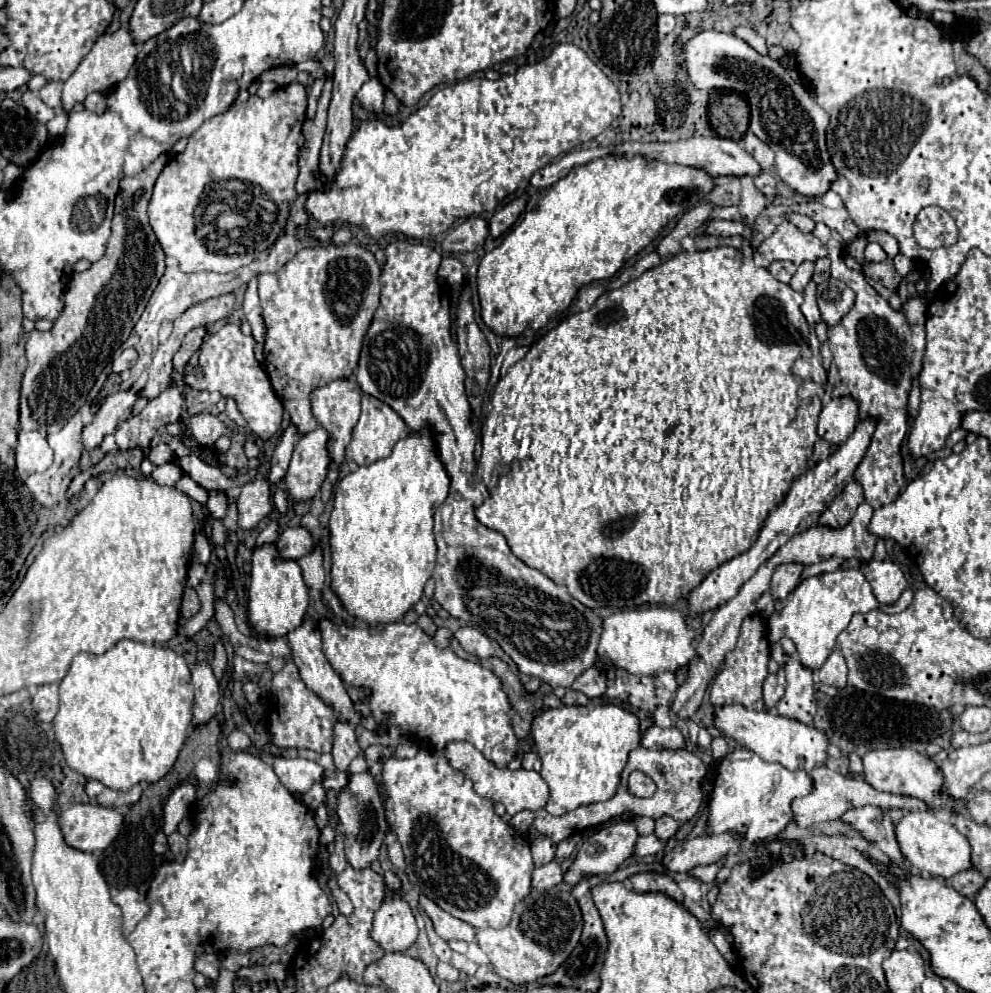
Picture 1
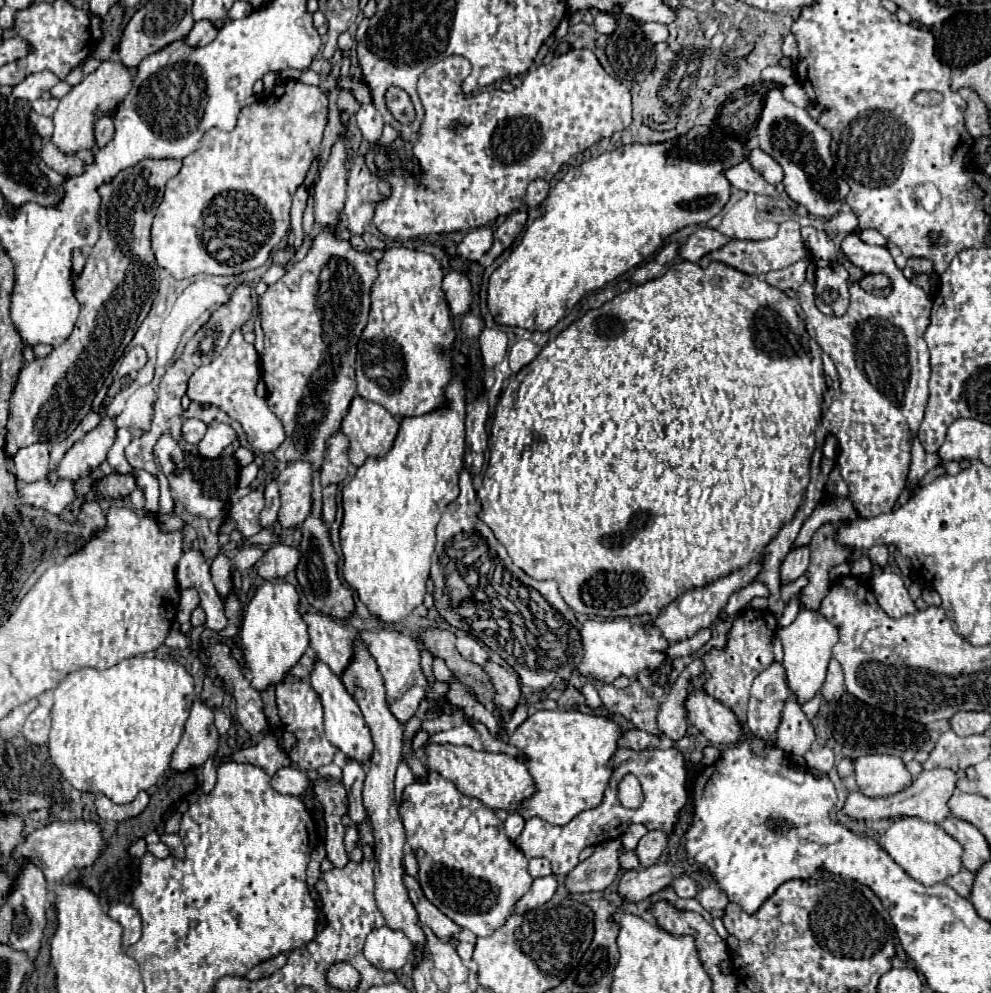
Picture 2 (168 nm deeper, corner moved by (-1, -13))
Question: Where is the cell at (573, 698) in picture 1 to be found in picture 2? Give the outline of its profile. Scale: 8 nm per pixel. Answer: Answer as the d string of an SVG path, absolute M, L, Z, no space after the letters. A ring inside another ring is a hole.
M568 686L562 694L562 698L558 700L558 708L562 708L562 710L572 710L582 704L584 704L584 696L574 686Z

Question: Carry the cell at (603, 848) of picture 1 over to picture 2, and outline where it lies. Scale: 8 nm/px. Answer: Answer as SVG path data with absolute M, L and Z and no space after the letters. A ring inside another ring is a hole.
M606 840L596 846L596 852L582 860L568 876L566 876L566 888L572 894L582 892L600 892L608 888L618 872L620 872L620 856L624 854L622 840Z

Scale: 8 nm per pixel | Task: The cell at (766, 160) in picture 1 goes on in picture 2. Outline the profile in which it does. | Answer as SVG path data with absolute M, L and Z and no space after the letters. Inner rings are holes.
M754 148L754 150L750 152L748 162L750 162L752 168L754 168L756 172L760 172L770 184L778 184L778 182L782 182L784 174L782 174L780 164L778 164L772 156L768 156L766 152L762 152L760 148Z

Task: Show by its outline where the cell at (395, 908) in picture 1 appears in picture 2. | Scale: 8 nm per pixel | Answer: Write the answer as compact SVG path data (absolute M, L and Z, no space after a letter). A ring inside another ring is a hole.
M388 926L376 928L368 934L364 944L364 956L376 968L384 970L400 970L412 954L412 942L400 930L392 930Z

